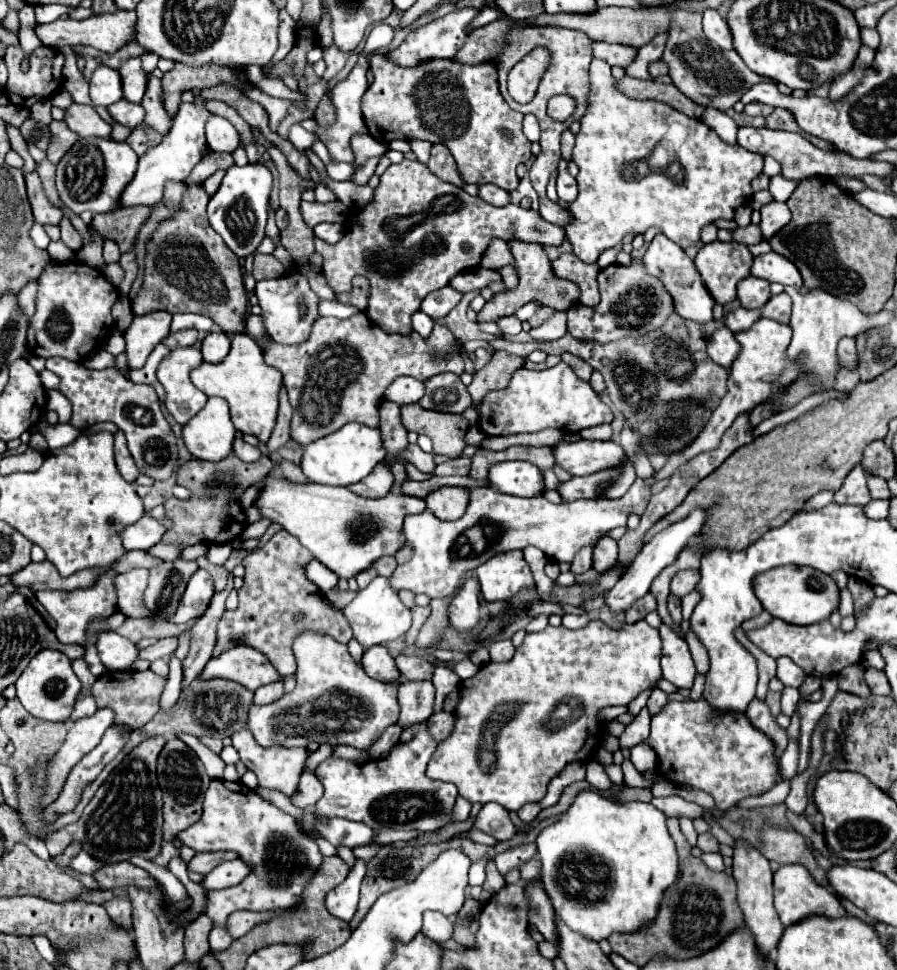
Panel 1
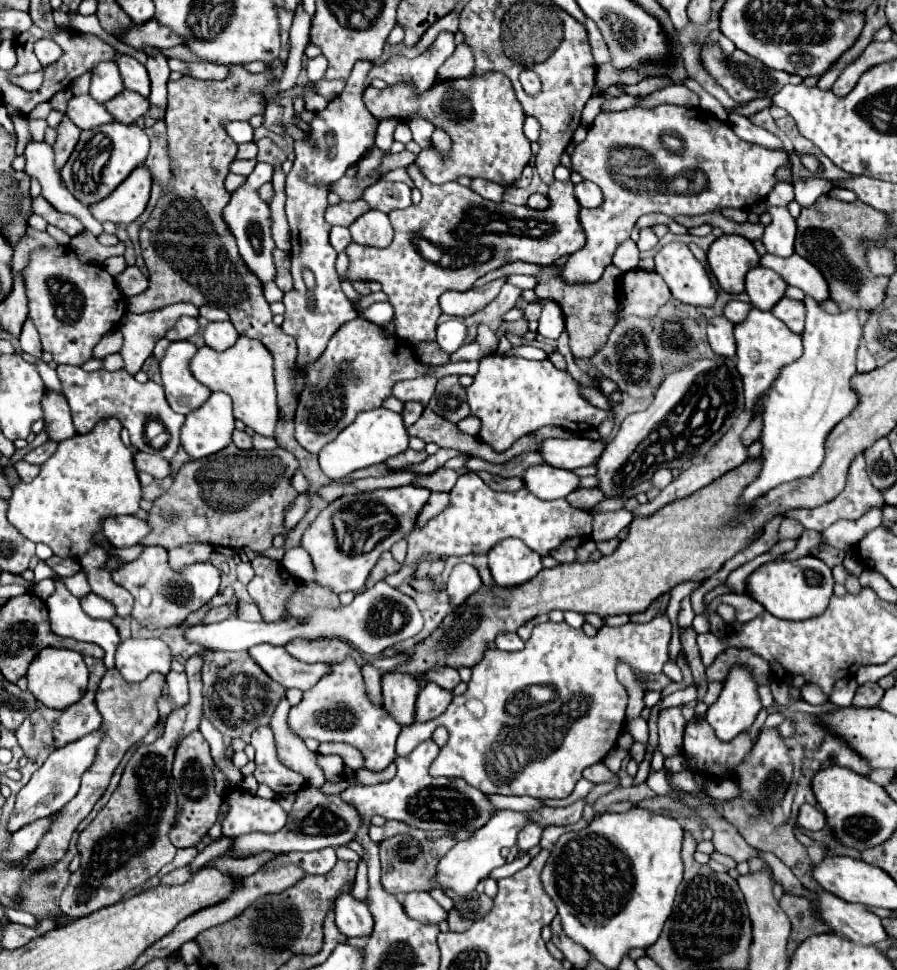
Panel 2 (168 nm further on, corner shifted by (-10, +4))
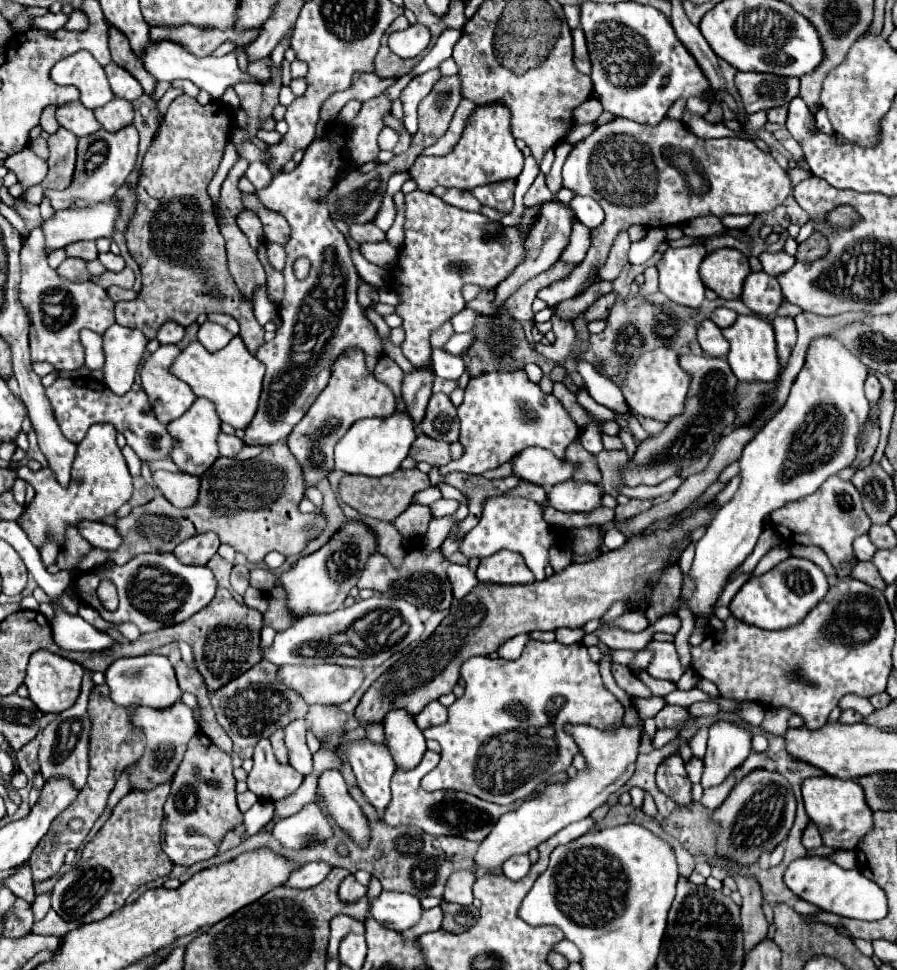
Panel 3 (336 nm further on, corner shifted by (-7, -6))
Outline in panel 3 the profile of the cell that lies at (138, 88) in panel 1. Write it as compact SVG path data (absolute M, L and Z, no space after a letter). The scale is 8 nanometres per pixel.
M111 62L111 64L105 68L105 72L107 72L107 78L109 78L111 90L113 90L113 94L115 94L117 98L135 102L135 100L139 100L139 98L145 94L143 88L141 88L141 84L139 84L125 68L121 68L121 66L117 66L117 64Z

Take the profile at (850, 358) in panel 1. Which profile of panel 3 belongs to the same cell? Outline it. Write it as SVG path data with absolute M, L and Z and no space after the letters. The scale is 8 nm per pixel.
M869 374L865 380L865 396L869 402L877 402L881 396L881 384L875 374Z

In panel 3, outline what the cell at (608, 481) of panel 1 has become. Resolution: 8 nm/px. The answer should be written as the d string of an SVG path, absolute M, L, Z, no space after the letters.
M681 356L679 364L691 378L685 398L685 412L669 420L659 434L653 434L651 438L639 442L637 452L619 472L625 486L655 486L675 474L681 474L681 470L689 468L697 458L701 458L703 454L711 454L715 442L737 420L737 378L733 376L725 358Z

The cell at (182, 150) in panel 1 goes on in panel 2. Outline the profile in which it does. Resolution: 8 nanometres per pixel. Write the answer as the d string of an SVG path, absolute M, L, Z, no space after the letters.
M138 166L104 202L88 206L92 216L98 222L112 222L116 226L128 226L134 222L146 208L150 198L152 176L148 168Z

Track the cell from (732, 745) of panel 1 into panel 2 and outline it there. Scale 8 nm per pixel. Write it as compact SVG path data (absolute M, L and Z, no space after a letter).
M690 720L684 732L684 752L690 754L696 770L704 776L730 780L736 766L752 750L748 732L738 734L732 742L720 742L706 720Z

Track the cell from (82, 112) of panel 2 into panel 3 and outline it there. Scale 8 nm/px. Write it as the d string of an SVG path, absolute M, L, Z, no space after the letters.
M69 102L57 108L57 122L71 130L75 136L87 136L101 128L101 124L95 120L93 110L85 108L81 102Z

